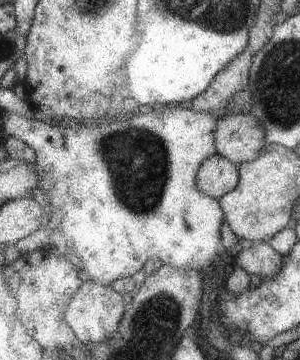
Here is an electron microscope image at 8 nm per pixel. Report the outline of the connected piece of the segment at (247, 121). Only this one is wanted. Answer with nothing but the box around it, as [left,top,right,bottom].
[215,112,267,166]

